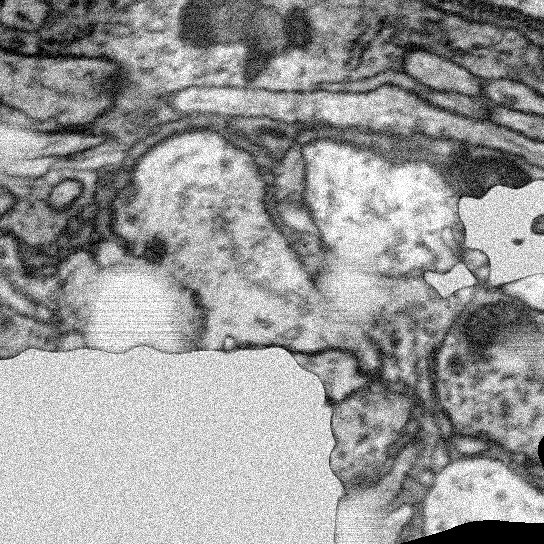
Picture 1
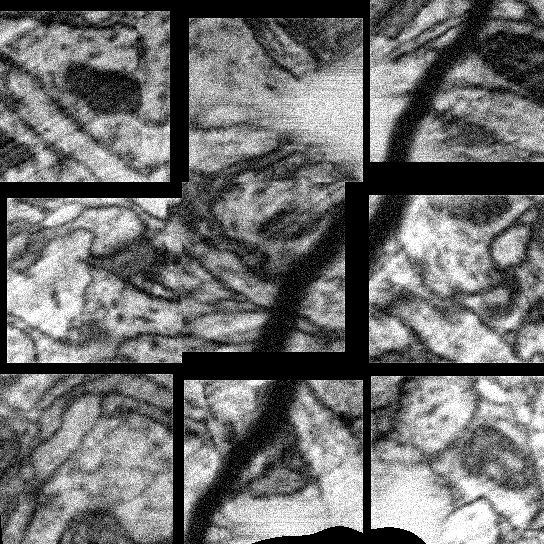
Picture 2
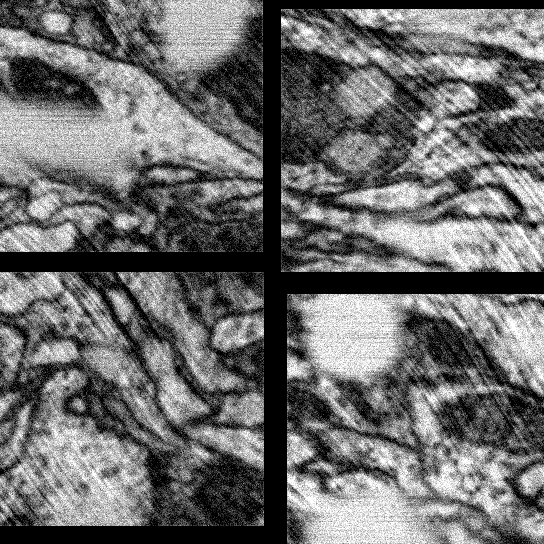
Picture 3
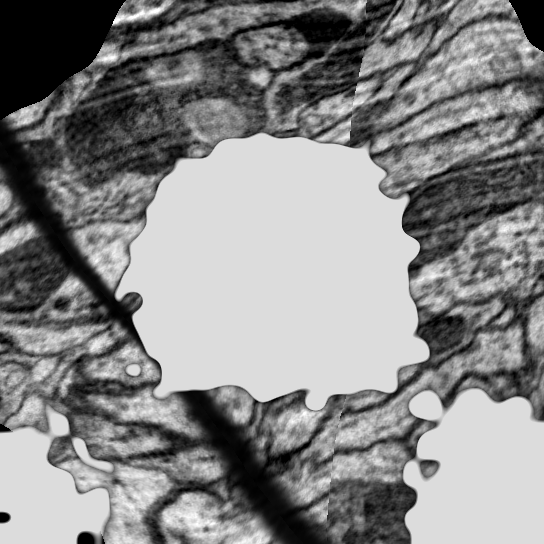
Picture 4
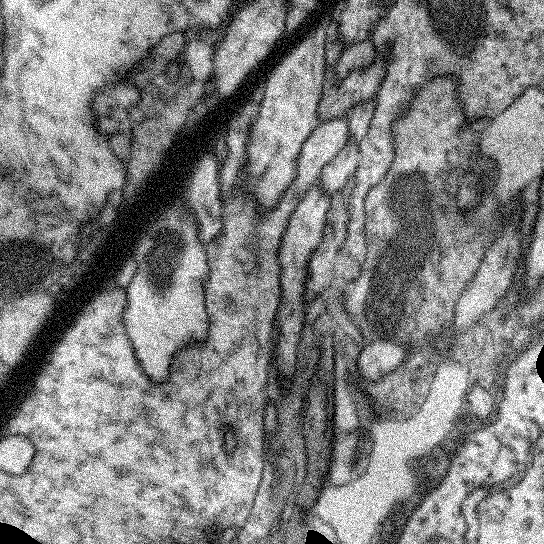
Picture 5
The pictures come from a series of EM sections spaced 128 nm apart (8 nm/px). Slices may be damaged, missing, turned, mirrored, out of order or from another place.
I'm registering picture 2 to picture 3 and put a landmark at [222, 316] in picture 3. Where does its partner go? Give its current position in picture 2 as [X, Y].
[259, 219]

